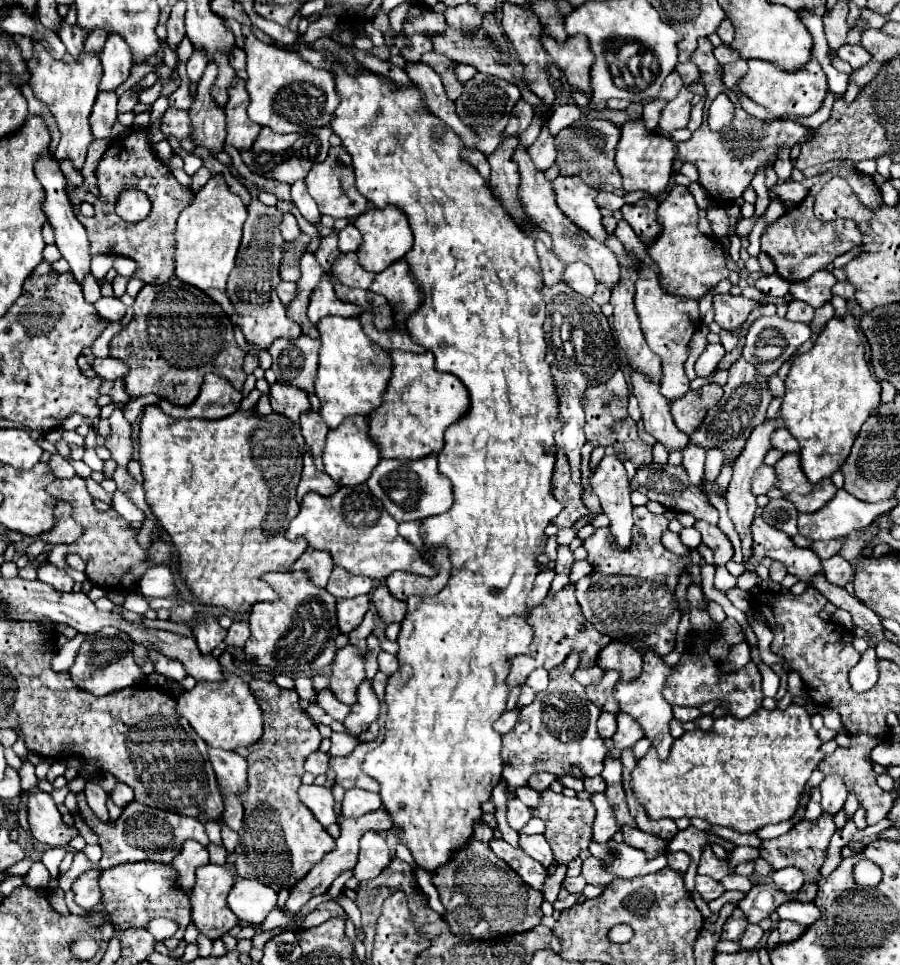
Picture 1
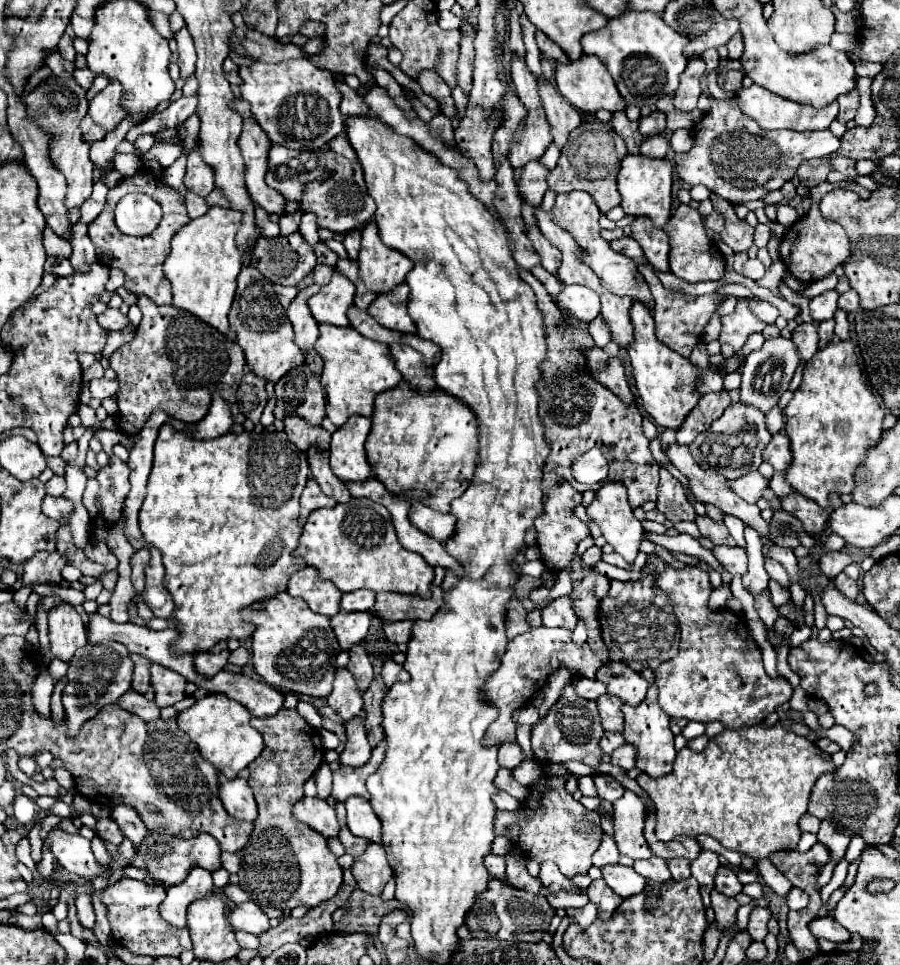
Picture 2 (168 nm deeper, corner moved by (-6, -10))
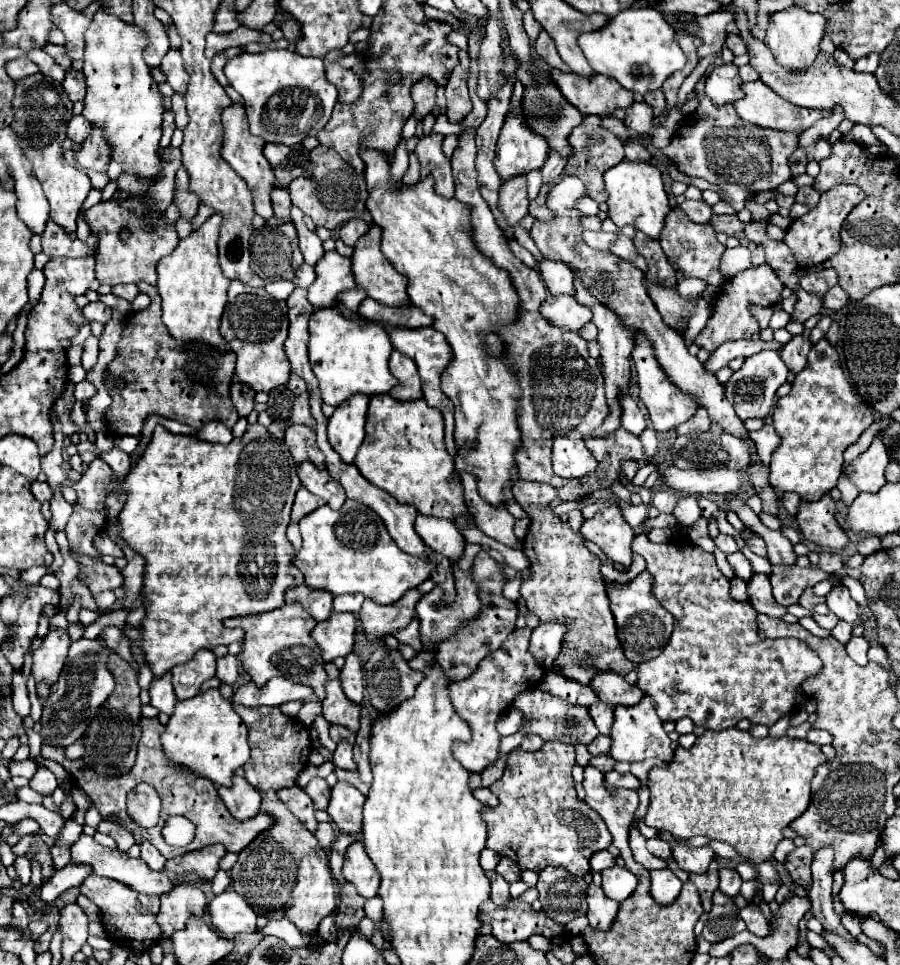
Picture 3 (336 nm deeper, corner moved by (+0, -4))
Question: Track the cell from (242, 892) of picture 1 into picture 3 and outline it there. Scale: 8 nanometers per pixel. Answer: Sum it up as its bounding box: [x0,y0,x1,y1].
[208,891,256,939]

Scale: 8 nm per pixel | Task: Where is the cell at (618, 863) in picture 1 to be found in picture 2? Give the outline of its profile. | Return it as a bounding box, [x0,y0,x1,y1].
[602,863,646,897]

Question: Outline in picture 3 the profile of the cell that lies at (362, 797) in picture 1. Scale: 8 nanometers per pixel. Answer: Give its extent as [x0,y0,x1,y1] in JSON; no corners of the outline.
[326,781,366,833]

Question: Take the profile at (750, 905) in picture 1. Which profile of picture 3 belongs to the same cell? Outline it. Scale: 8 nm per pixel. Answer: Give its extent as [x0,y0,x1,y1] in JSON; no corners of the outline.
[740,903,770,937]

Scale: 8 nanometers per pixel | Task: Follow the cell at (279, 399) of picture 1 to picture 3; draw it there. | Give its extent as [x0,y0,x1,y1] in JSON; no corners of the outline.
[284,425,324,469]

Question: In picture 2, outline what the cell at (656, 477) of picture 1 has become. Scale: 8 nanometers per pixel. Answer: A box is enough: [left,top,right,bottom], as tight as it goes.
[696,515,736,547]

